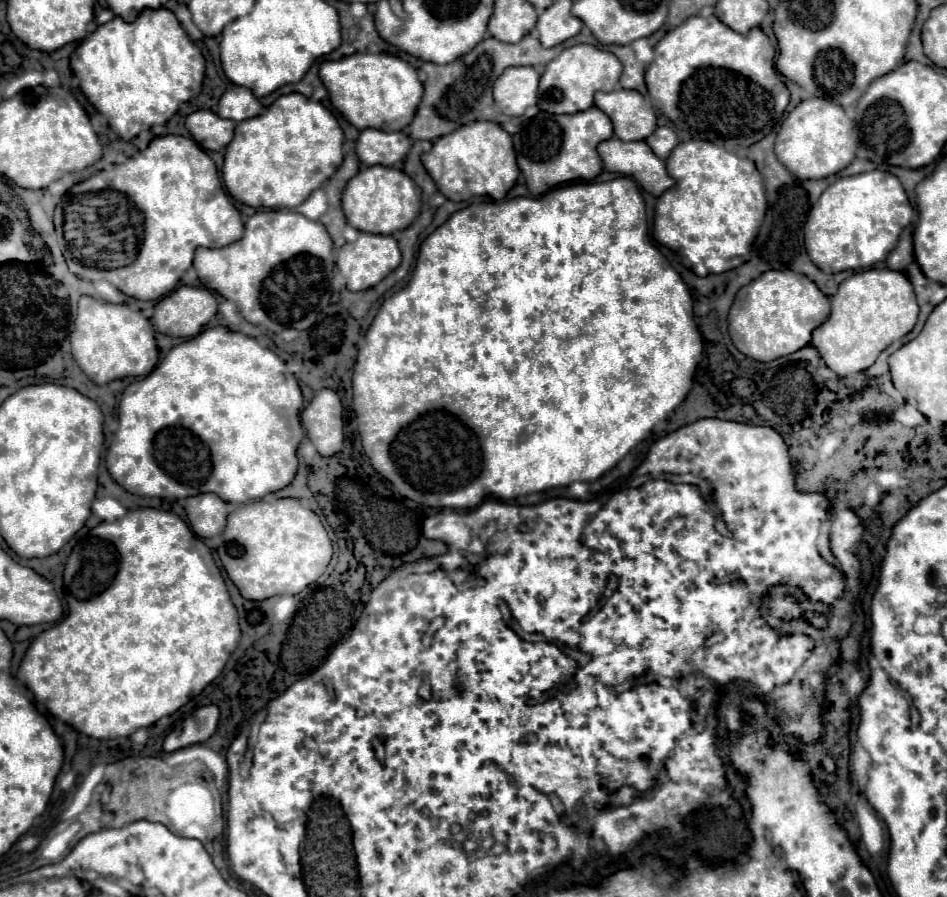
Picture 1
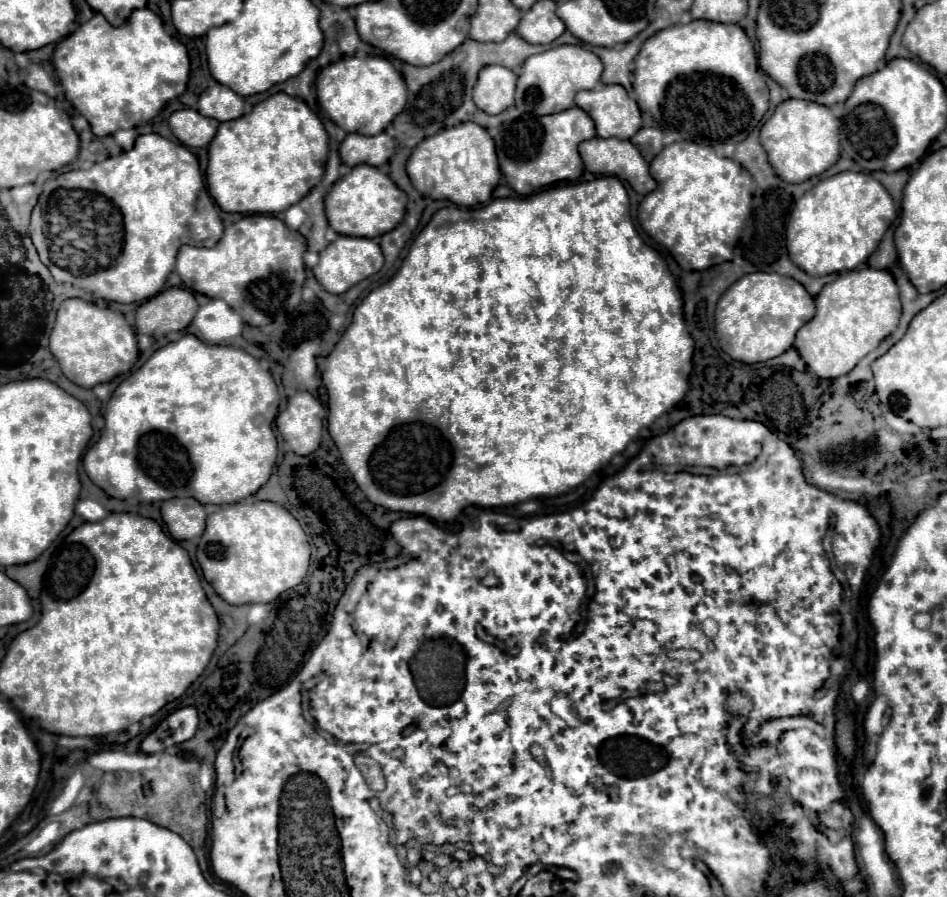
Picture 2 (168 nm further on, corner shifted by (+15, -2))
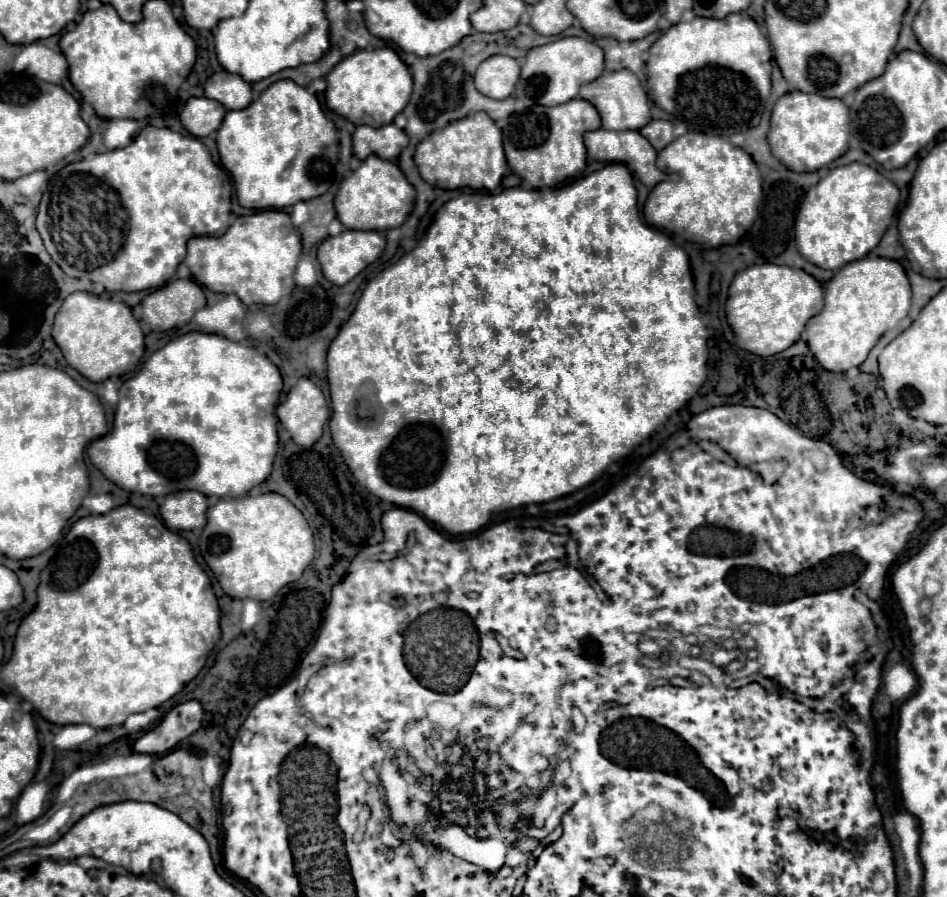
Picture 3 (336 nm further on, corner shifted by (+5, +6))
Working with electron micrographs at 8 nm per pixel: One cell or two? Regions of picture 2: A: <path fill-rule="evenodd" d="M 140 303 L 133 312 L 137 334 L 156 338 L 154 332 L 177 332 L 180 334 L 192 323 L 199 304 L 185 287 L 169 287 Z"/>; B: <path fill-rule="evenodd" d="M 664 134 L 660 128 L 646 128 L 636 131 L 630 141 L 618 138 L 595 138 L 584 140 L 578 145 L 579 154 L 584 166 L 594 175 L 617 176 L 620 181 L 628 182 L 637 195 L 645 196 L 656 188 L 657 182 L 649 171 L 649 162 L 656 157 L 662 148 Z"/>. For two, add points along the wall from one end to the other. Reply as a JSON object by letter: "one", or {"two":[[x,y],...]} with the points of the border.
{"A":"one","B":{"two":[[628,141],[638,151],[648,162]]}}

